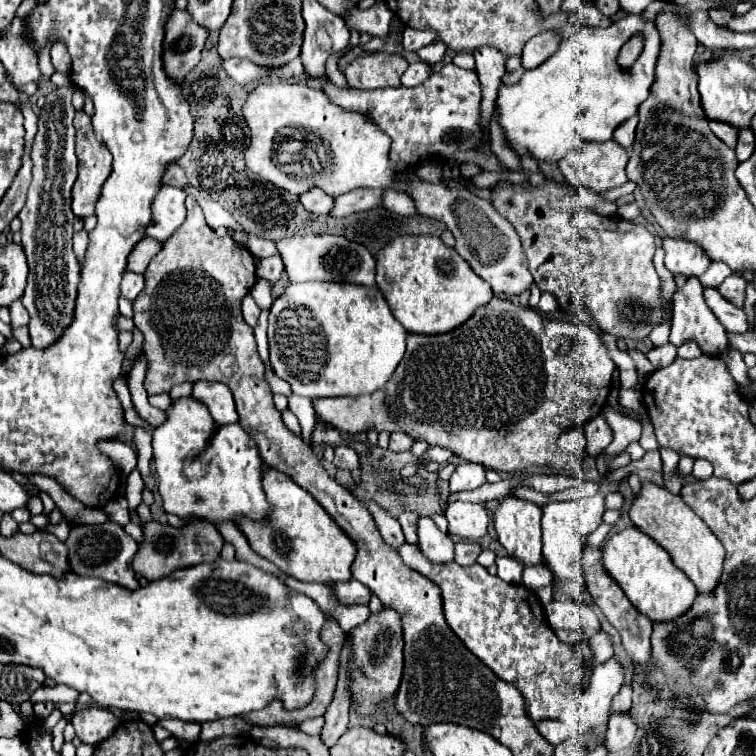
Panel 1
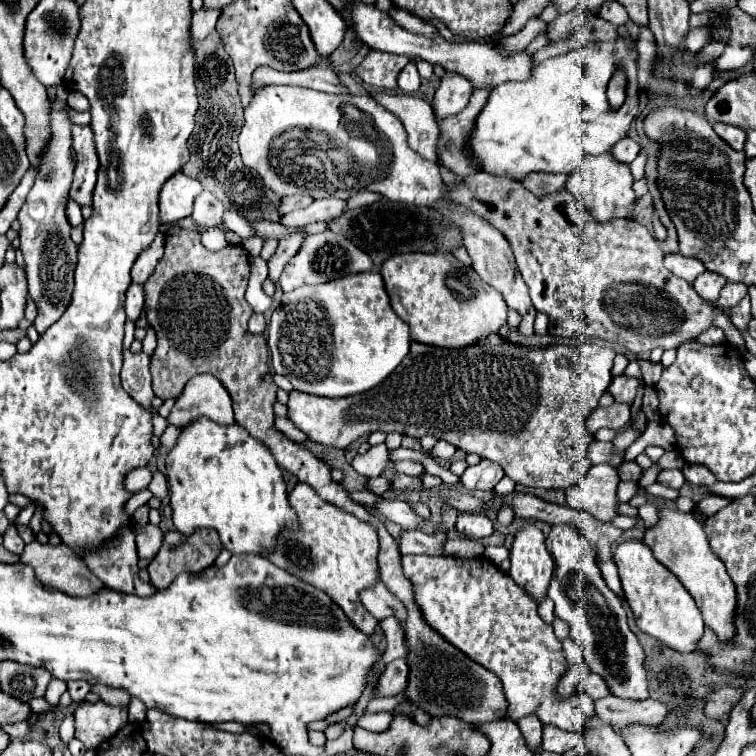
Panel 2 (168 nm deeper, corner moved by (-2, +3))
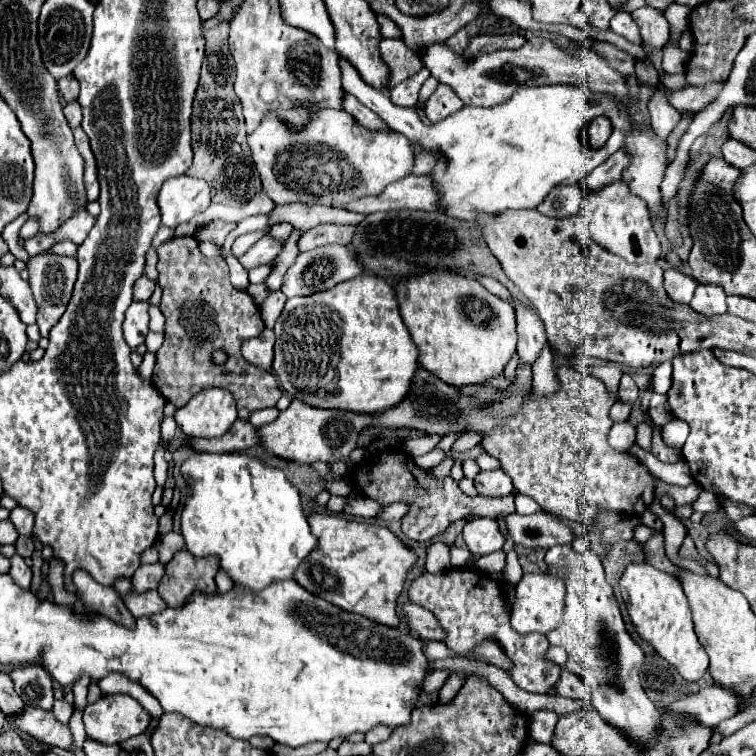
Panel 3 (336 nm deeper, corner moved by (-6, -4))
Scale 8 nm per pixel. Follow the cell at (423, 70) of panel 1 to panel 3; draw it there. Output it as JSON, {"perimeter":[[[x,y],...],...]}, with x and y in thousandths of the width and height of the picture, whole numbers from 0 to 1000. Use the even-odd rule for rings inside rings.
{"perimeter":[[[561,89],[558,94],[553,94],[550,99],[540,102],[534,110],[524,112],[516,118],[516,131],[519,136],[524,136],[526,142],[550,142],[553,136],[553,120],[558,115],[558,110],[569,102],[569,94]]]}

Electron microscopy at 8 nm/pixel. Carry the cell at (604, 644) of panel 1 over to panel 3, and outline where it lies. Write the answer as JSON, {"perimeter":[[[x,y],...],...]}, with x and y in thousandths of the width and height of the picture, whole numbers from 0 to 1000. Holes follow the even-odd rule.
{"perimeter":[[[709,940],[709,943],[704,943],[701,975],[706,980],[714,980],[714,983],[728,983],[730,972],[733,972],[735,954],[738,954],[738,946],[733,940]]]}

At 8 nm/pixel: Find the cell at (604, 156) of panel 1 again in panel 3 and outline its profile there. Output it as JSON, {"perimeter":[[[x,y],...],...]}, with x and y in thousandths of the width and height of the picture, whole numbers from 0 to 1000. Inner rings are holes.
{"perimeter":[[[815,239],[802,245],[788,255],[778,255],[772,261],[772,287],[780,287],[780,308],[794,327],[802,327],[812,337],[833,348],[860,348],[876,340],[876,324],[870,311],[865,308],[854,269],[833,255],[825,239]]]}

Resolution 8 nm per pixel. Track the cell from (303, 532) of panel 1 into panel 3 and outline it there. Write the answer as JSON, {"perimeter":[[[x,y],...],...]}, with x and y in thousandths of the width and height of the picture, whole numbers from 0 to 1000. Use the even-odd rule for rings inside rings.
{"perimeter":[[[413,679],[407,684],[407,692],[413,697],[413,705],[421,710],[421,724],[397,745],[389,766],[413,787],[431,792],[437,798],[444,798],[455,808],[476,811],[476,813],[484,813],[487,819],[495,819],[505,827],[521,829],[524,827],[521,819],[529,819],[524,811],[524,798],[526,798],[526,790],[534,779],[534,769],[537,769],[540,755],[548,750],[548,745],[553,739],[550,731],[540,721],[534,721],[516,700],[497,694],[495,689],[476,692],[476,689],[460,689],[460,687],[447,684],[447,681]]]}

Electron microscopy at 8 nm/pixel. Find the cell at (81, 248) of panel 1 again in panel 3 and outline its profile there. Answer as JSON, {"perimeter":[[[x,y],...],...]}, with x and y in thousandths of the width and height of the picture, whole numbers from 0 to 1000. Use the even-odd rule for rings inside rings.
{"perimeter":[[[77,319],[69,328],[61,333],[71,335],[79,339],[99,339],[102,333],[102,324],[95,319]]]}

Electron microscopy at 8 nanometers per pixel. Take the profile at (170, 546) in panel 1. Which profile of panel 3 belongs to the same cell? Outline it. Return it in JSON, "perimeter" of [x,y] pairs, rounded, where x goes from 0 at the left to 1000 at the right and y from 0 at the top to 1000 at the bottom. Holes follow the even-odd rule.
{"perimeter":[[[235,729],[220,747],[220,758],[212,769],[209,784],[222,803],[241,803],[259,782],[270,787],[283,787],[283,763],[288,753],[291,747],[286,737],[259,739],[249,729]]]}

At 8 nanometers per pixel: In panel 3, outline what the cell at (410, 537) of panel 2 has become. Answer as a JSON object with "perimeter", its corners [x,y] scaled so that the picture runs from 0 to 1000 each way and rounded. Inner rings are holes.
{"perimeter":[[[598,724],[595,737],[598,737],[598,750],[627,750],[627,734],[619,726]]]}

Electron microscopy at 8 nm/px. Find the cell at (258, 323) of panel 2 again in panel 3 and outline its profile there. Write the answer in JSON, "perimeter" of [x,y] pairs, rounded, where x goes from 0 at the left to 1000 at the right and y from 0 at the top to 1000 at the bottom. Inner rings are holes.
{"perimeter":[[[349,435],[344,446],[323,451],[320,454],[320,470],[339,485],[357,491],[360,488],[360,475],[362,475],[362,438]]]}

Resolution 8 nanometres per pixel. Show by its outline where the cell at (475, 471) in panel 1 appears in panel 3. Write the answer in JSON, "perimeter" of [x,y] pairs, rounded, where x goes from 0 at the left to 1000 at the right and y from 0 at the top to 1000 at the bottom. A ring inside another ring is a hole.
{"perimeter":[[[656,620],[656,623],[635,623],[627,634],[627,642],[632,647],[635,655],[643,655],[643,657],[661,657],[661,655],[675,655],[677,652],[677,636],[675,631],[664,623],[664,620]]]}

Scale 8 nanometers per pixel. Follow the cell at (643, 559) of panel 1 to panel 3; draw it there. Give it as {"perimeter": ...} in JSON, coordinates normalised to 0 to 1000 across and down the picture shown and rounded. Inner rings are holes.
{"perimeter":[[[833,745],[820,766],[820,782],[844,840],[854,845],[868,858],[868,864],[902,893],[905,901],[923,901],[937,885],[937,866],[918,837],[902,771],[894,763],[862,750],[860,745]]]}

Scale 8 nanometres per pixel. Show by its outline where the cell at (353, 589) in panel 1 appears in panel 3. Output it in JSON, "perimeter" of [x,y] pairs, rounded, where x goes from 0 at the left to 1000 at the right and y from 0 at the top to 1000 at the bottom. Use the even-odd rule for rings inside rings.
{"perimeter":[[[540,798],[534,803],[534,813],[537,813],[540,824],[542,824],[542,832],[553,843],[558,843],[563,848],[587,848],[590,845],[587,832],[582,829],[579,819],[566,806],[561,806],[556,800],[548,800],[548,798]]]}

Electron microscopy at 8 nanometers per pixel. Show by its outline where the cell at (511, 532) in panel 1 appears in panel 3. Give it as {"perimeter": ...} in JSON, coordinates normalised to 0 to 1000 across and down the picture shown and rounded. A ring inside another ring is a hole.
{"perimeter":[[[693,761],[683,774],[683,792],[675,816],[675,827],[696,840],[696,837],[728,837],[738,832],[741,819],[746,813],[746,771],[730,761]]]}

